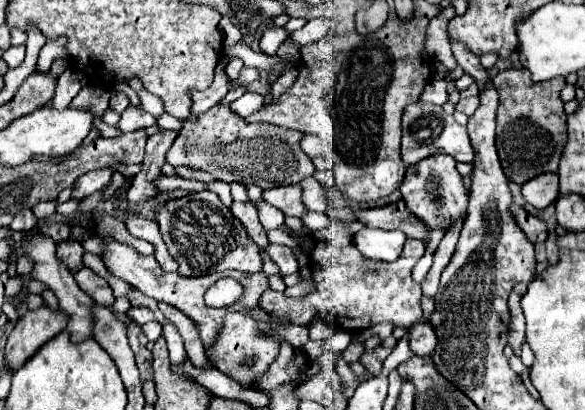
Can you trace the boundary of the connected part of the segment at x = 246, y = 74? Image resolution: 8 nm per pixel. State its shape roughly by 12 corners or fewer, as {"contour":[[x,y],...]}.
{"contour":[[244,66],[237,82],[230,82],[234,86],[249,84],[259,79],[259,71]]}

